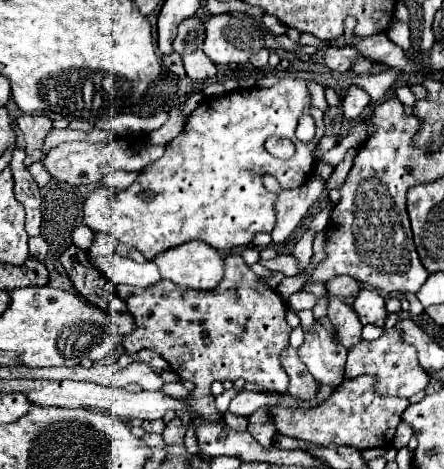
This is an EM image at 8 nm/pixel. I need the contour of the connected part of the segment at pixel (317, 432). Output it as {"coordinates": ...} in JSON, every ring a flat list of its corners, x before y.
{"coordinates":[[361,375,354,379,344,379,340,386,318,407,302,409,302,407,282,407,274,405,270,407,270,419,276,427,276,433,304,439,310,443,338,443,338,445,350,445,360,451,370,447,392,447,394,431,401,422,402,413,410,405,407,398,384,396,380,397,368,392,368,386,374,386,374,377]]}

